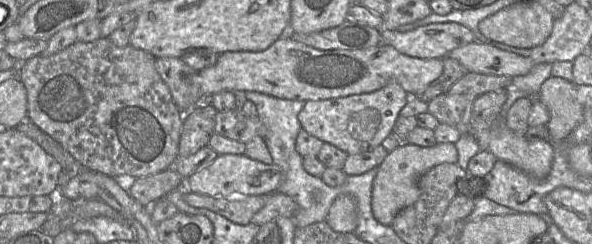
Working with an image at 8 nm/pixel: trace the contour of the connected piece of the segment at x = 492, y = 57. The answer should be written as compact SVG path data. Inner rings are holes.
M477 41L452 50L448 57L457 60L467 72L497 76L526 75L536 64L528 57Z

